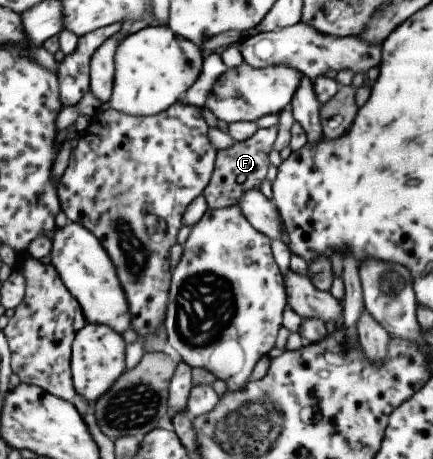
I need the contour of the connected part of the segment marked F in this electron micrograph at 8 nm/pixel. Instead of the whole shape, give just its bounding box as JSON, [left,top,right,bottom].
[202,125,277,209]

